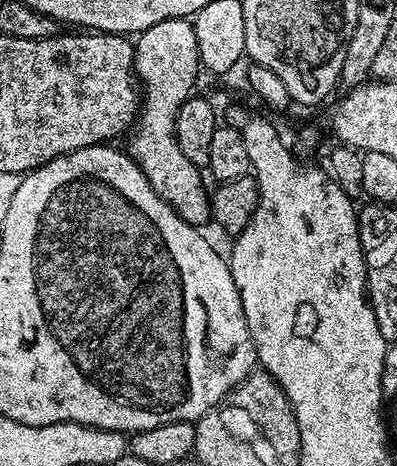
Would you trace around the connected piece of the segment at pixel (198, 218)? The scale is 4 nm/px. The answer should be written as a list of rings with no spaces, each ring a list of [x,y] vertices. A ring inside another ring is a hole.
[[[171,17],[139,34],[134,41],[134,64],[142,86],[142,108],[127,138],[126,152],[142,175],[146,175],[152,190],[167,201],[183,221],[203,226],[203,221],[207,222],[210,217],[210,193],[207,188],[204,190],[201,170],[182,155],[182,147],[176,142],[176,113],[180,104],[193,96],[196,76],[202,73],[198,39],[191,20]]]

